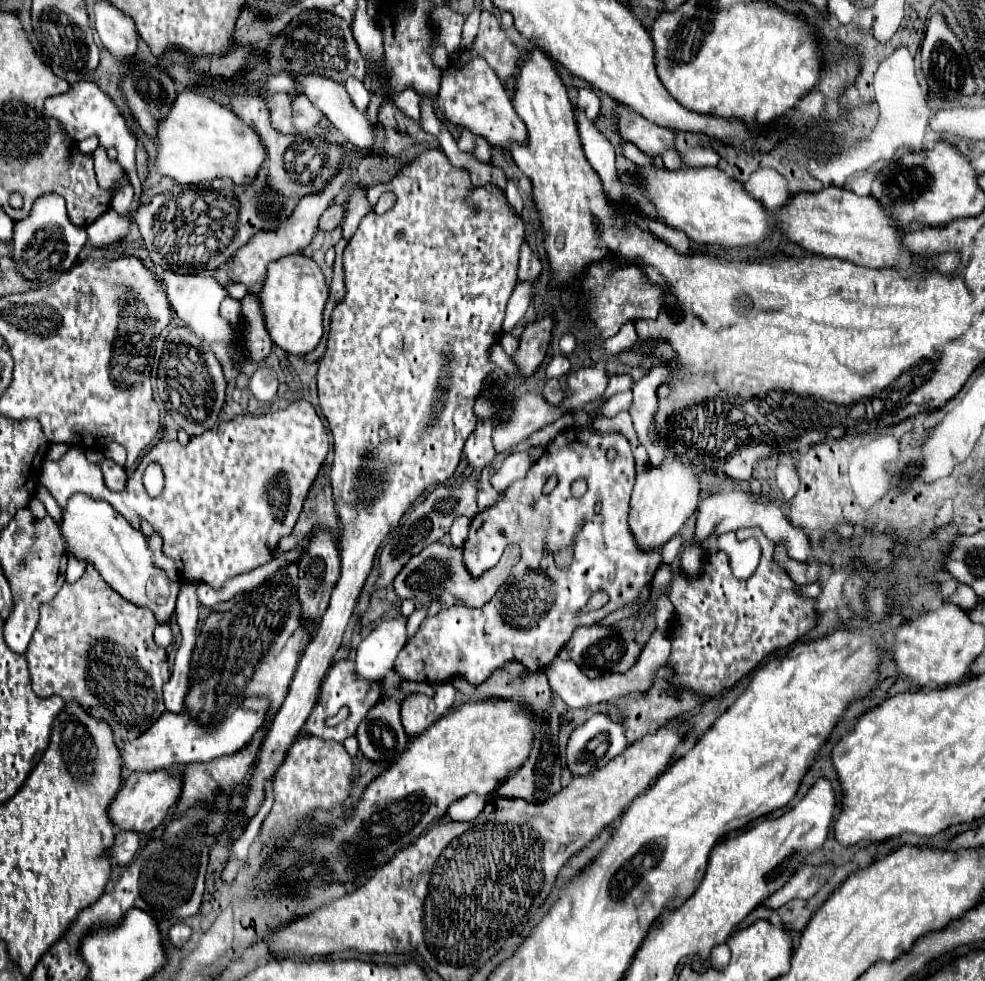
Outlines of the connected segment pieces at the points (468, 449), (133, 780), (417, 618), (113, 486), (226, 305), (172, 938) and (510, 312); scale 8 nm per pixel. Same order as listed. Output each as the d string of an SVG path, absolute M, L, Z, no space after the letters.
M477 423L475 431L463 447L463 459L467 461L473 473L481 473L493 461L493 441L491 441L491 423Z
M173 769L171 773L159 771L159 773L133 773L129 779L125 779L123 787L115 795L115 799L107 807L109 821L117 831L133 829L133 833L141 833L145 837L151 833L161 821L165 821L181 793L181 779L179 769Z
M417 609L407 617L407 641L411 641L415 637L415 633L419 631L419 625L425 619L425 615L427 615L427 609Z
M107 461L105 467L103 467L103 475L105 475L105 485L111 489L111 491L121 491L127 483L127 475L125 475L125 469L115 465L113 461Z
M231 297L225 299L223 305L221 305L221 315L235 325L239 321L239 317L241 317L241 303L235 301L235 299L231 299Z
M173 925L173 927L169 929L167 937L169 937L169 943L171 943L171 945L181 947L181 945L191 937L191 933L193 933L193 929L191 929L189 925Z
M517 281L517 287L507 305L507 313L505 313L502 325L503 333L509 332L523 319L527 307L529 307L529 299L531 299L531 283Z

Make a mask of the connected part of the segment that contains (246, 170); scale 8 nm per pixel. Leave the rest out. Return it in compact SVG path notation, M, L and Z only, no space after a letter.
M187 89L177 93L167 117L157 123L153 141L157 147L157 157L153 161L155 169L181 185L207 183L215 177L229 177L235 183L245 183L249 177L257 175L265 159L265 149L253 127L243 123L225 105Z

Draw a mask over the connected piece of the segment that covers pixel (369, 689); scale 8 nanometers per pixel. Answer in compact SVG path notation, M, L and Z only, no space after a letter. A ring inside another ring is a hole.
M339 659L331 665L331 669L327 671L323 683L321 683L321 689L319 689L319 703L323 705L323 713L321 715L315 715L311 713L309 719L307 719L307 725L303 729L303 733L309 733L309 735L315 735L315 737L321 737L321 739L333 739L333 741L345 741L347 737L353 737L357 733L357 725L361 725L361 721L365 721L369 709L377 703L377 699L381 699L381 685L375 683L375 681L359 681L355 677L355 671L353 671L353 661L349 659ZM343 705L347 705L351 709L349 717L339 723L337 727L327 727L323 721L331 715L335 715Z

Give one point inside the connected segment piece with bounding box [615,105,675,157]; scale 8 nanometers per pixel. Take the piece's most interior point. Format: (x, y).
(654, 140)

